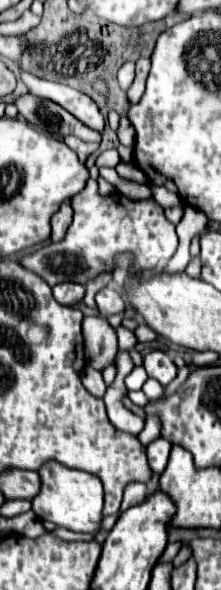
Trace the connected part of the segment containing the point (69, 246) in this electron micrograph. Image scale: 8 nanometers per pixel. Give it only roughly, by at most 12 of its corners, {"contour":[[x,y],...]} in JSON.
{"contour":[[72,197],[58,243],[18,263],[50,287],[86,283],[132,251],[162,271],[178,237],[154,199]]}

